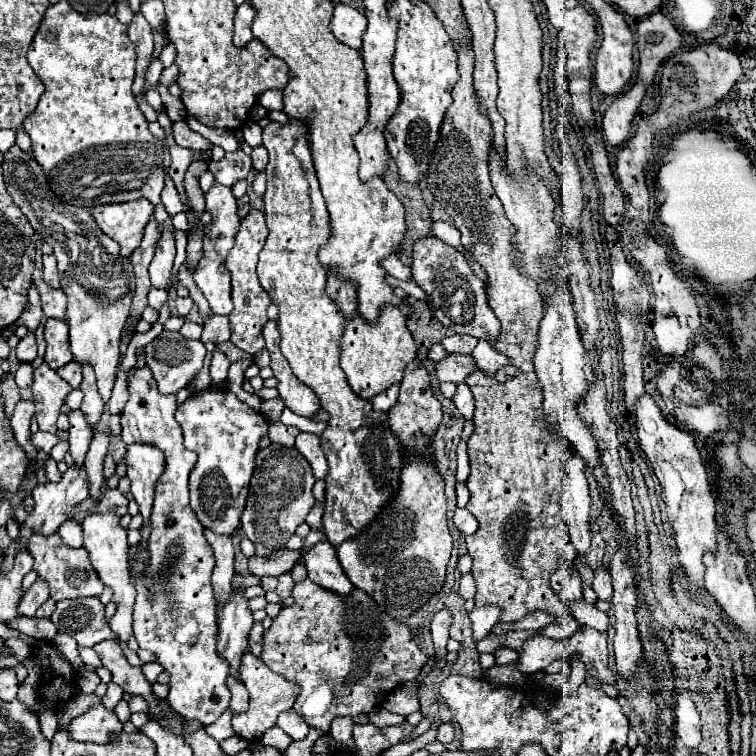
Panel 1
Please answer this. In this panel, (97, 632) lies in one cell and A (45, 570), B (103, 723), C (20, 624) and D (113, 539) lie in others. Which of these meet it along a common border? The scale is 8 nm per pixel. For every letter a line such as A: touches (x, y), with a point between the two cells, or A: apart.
A: touches (78, 597)
B: apart
C: touches (53, 623)
D: touches (113, 630)

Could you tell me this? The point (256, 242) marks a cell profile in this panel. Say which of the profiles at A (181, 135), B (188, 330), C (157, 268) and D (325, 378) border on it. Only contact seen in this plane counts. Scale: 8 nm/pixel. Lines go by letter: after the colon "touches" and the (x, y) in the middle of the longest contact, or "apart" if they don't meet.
A: apart
B: apart
C: apart
D: touches (259, 254)

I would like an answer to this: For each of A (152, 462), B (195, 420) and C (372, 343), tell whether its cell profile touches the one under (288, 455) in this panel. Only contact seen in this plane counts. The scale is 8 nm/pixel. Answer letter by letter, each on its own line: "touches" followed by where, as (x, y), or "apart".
A: apart
B: touches (247, 489)
C: apart

